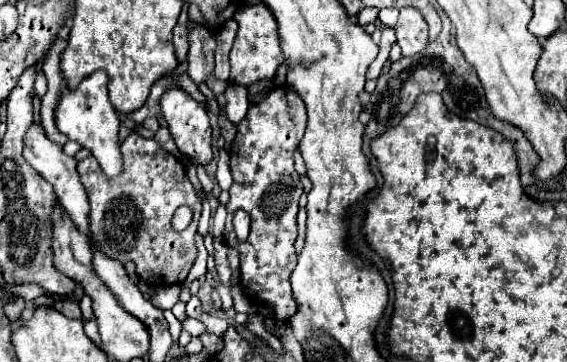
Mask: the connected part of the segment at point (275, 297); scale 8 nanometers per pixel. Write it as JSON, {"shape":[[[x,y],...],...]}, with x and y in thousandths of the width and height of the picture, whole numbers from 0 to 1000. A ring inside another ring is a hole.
{"shape":[[[499,232],[471,254],[471,265],[457,287],[443,287],[436,304],[436,320],[418,343],[418,376],[407,398],[404,431],[407,431],[407,486],[411,514],[404,525],[407,552],[400,564],[400,619],[397,619],[397,674],[418,680],[425,696],[425,796],[432,818],[446,834],[464,834],[481,845],[481,873],[492,895],[506,890],[513,867],[520,867],[520,829],[513,818],[513,785],[510,762],[517,740],[524,735],[524,702],[520,702],[520,657],[524,657],[524,575],[527,575],[527,541],[534,536],[534,508],[527,481],[520,475],[520,436],[517,420],[524,414],[534,365],[541,343],[541,309],[538,282],[531,265],[513,249],[513,238]],[[418,580],[432,580],[443,597],[443,635],[439,657],[432,669],[422,669],[411,635],[411,597]]]}

